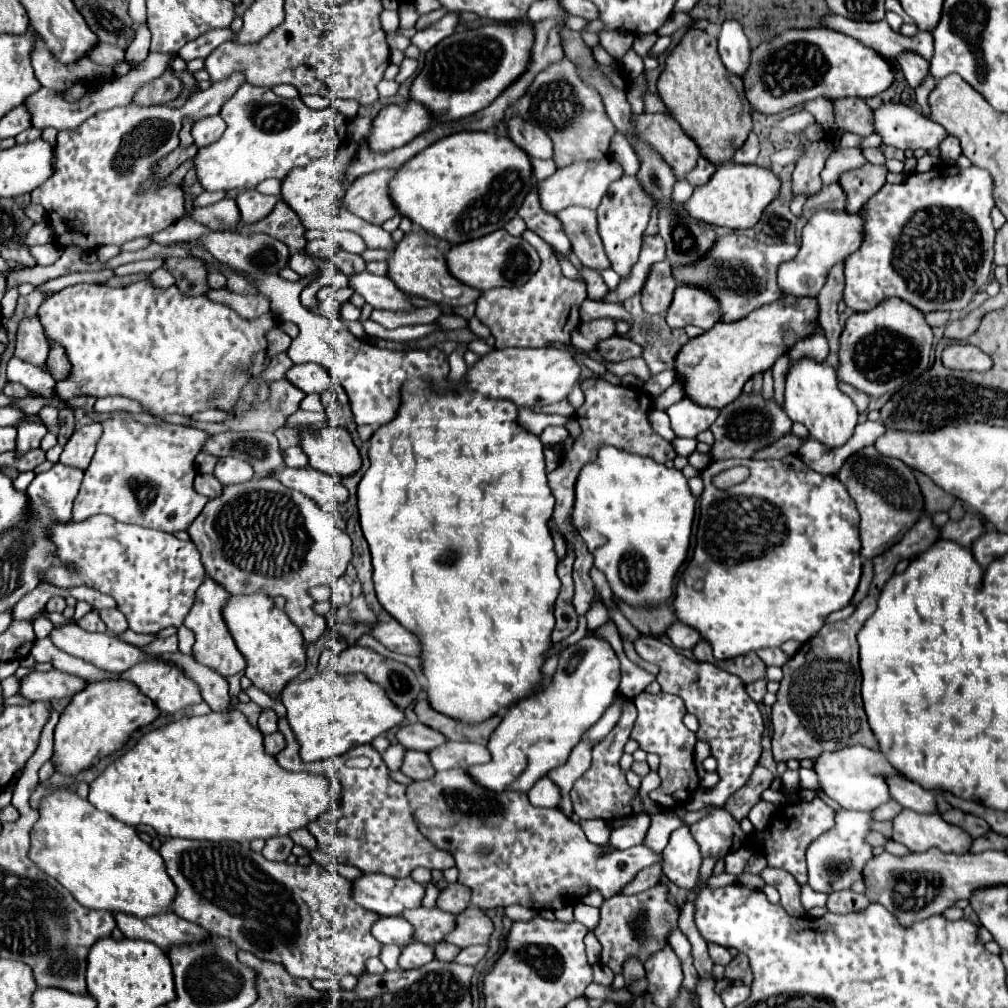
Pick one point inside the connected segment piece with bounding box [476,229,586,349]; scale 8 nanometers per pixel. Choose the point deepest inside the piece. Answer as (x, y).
(545, 309)

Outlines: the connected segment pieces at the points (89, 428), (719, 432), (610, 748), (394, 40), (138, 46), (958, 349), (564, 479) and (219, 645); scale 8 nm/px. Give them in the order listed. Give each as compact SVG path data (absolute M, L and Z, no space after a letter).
M90 423L90 425L78 427L72 433L72 437L68 439L68 443L64 445L60 461L64 465L86 469L90 465L90 459L94 455L96 441L100 439L100 435L102 435L102 425L100 423Z
M740 393L736 401L728 403L720 409L718 419L712 423L710 431L714 433L714 443L710 449L712 459L732 459L732 457L752 457L756 451L764 449L768 443L778 441L788 435L792 429L792 421L784 413L784 407L772 397L766 399L760 393Z
M626 703L618 725L612 729L612 733L608 733L608 737L604 737L592 749L592 765L584 773L584 777L580 777L576 781L576 785L572 787L572 793L570 793L572 803L574 803L574 813L578 817L616 821L616 819L622 819L622 817L628 817L628 815L644 813L640 793L626 783L626 777L620 775L620 765L618 765L618 761L620 761L620 757L624 753L622 749L624 749L626 741L630 739L630 731L632 731L634 721L636 721L636 707L632 703Z
M388 31L386 33L386 39L388 39L390 49L402 49L404 51L410 45L410 39L406 39L404 35L398 35L396 31Z
M142 25L136 33L136 39L132 41L132 45L126 49L126 61L130 65L138 65L140 61L144 61L144 57L148 55L150 49L150 31L146 25Z
M950 345L942 353L942 363L948 369L960 371L988 371L992 369L992 359L974 345Z
M591 377L582 381L580 387L586 395L584 405L576 411L576 419L582 427L582 435L574 441L572 451L568 451L562 461L560 467L556 467L552 473L548 473L548 487L552 491L552 495L556 497L556 507L554 507L554 515L552 521L558 525L558 529L562 531L564 539L568 539L570 543L574 543L574 551L576 551L576 561L574 561L574 599L572 605L576 609L578 615L584 615L590 607L590 601L594 597L594 583L588 575L590 567L592 567L592 555L586 549L582 537L578 535L576 527L572 525L572 509L574 509L574 485L576 479L580 475L580 469L592 461L596 461L596 451L600 447L612 445L620 451L632 453L632 455L640 455L640 457L650 457L656 463L666 463L670 459L676 457L674 447L670 441L664 441L660 435L656 435L650 429L650 423L646 419L646 413L652 409L652 399L650 397L638 397L638 393L628 393L630 389L622 389L622 385L612 385L603 378Z
M208 575L204 577L202 585L198 587L196 591L196 601L190 609L190 613L186 615L184 619L184 625L194 631L194 637L196 637L196 643L194 643L194 659L202 665L208 665L210 669L218 671L220 675L224 677L230 677L234 673L240 673L246 663L244 663L244 657L242 653L238 651L232 635L228 633L228 627L224 625L224 617L222 617L222 611L224 611L224 605L228 603L228 597L232 597L224 587L216 585L216 581L212 581Z

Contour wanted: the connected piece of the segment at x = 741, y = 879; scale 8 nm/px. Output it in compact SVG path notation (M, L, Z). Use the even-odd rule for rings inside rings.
M742 873L737 878L737 883L748 887L749 889L762 889L765 886L765 882L760 876L749 874L749 873Z

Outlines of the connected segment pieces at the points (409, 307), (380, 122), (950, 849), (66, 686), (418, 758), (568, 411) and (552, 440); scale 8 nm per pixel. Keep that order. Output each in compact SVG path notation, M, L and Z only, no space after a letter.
M362 271L350 277L350 287L360 293L368 305L374 309L388 309L388 311L414 311L416 307L410 303L410 295L402 293L390 277L372 275Z
M404 101L400 105L386 105L372 121L368 147L376 153L388 153L392 149L408 145L416 135L424 133L430 123L430 113L424 105Z
M904 809L894 817L892 839L916 853L928 849L940 849L942 853L968 853L972 845L972 837L964 829L946 823L938 813L922 815L910 809Z
M52 669L48 673L34 671L22 679L20 693L30 701L52 701L52 699L70 699L80 693L88 681Z
M406 751L400 771L406 773L408 777L412 777L414 781L436 775L436 769L432 769L432 763L428 761L428 753L424 753L424 751Z
M564 399L556 405L544 405L544 409L532 409L538 413L558 413L558 415L566 415L566 417L574 417L574 409L570 407L570 403Z
M546 427L540 435L540 441L544 443L544 447L556 447L560 445L564 439L568 437L566 427Z

